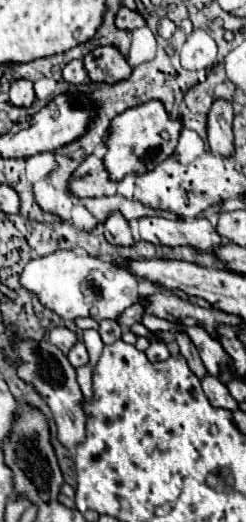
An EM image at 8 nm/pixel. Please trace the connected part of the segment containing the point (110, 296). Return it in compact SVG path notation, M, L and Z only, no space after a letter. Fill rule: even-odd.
M58 250L48 256L30 260L20 274L20 286L36 294L44 308L56 312L64 320L74 320L78 316L90 316L98 322L104 318L116 320L140 298L138 278L132 276L126 268L116 266L112 260L68 250Z

